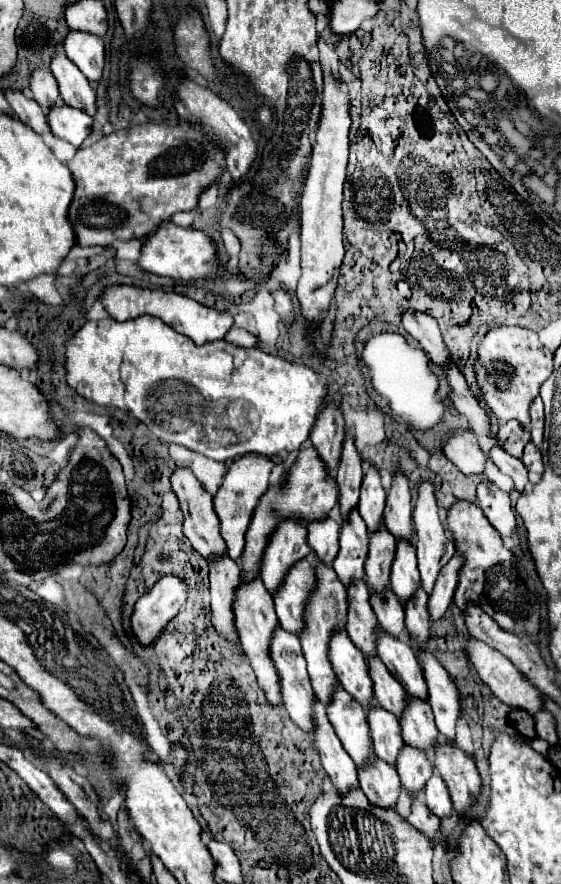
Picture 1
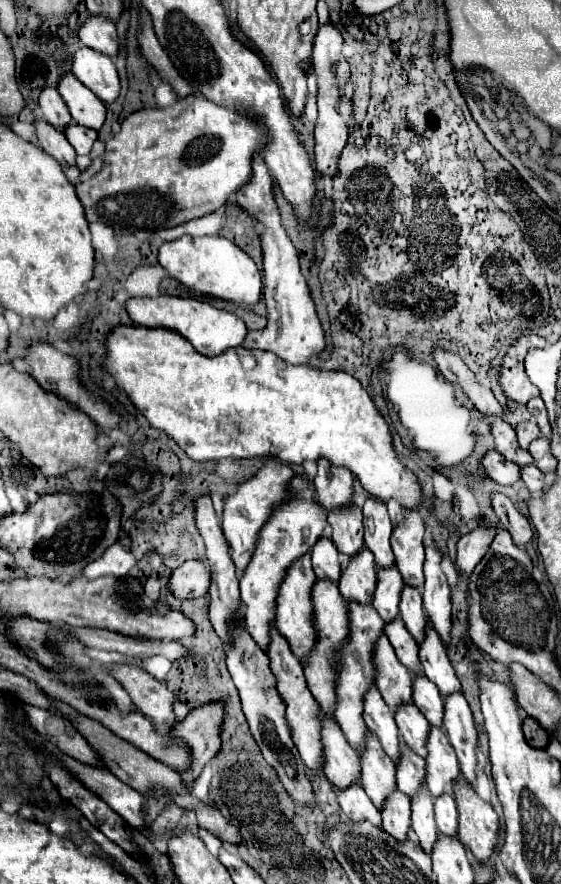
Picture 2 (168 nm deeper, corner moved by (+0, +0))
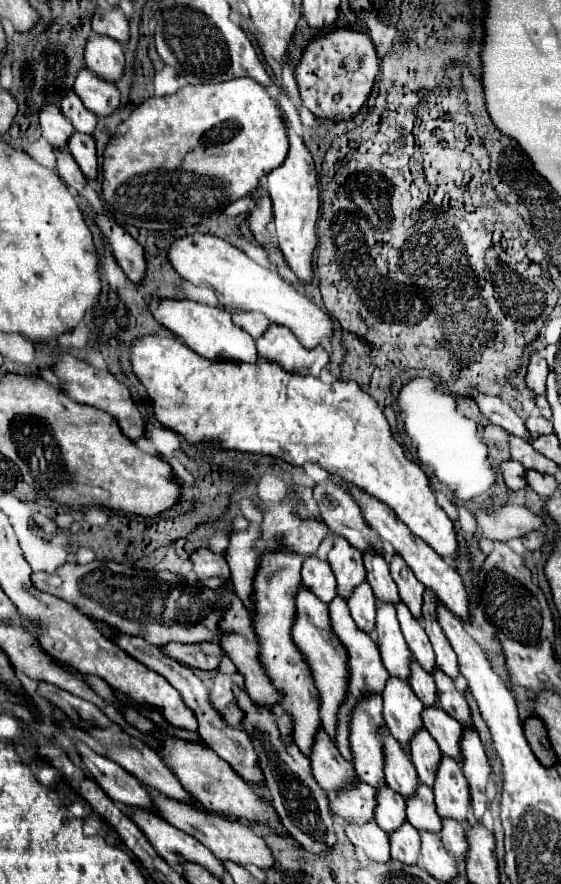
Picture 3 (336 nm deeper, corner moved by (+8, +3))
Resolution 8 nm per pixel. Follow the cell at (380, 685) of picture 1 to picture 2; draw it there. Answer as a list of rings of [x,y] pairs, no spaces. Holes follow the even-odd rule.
[[[409,704],[409,706],[401,706],[395,712],[395,722],[399,726],[405,744],[411,750],[415,750],[415,754],[419,754],[421,758],[427,758],[425,744],[427,744],[427,730],[431,730],[431,726],[425,720],[425,716],[413,704]]]

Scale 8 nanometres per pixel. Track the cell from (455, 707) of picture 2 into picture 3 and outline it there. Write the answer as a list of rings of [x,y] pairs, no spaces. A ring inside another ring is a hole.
[[[463,727],[459,749],[461,749],[461,769],[463,769],[463,775],[469,783],[469,791],[471,791],[473,817],[477,821],[481,821],[481,815],[487,809],[485,785],[487,785],[487,777],[491,773],[491,767],[487,763],[479,735],[473,727]]]

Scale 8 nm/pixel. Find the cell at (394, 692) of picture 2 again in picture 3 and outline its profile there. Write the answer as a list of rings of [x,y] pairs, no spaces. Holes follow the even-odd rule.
[[[389,677],[383,689],[383,719],[391,729],[391,735],[395,735],[395,739],[403,743],[405,751],[411,735],[415,735],[415,731],[423,727],[421,711],[423,703],[411,691],[409,683],[405,679]]]

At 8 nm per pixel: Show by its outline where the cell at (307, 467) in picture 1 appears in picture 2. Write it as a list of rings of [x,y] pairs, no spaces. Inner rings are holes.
[[[297,476],[291,482],[291,490],[293,490],[291,502],[285,502],[283,506],[279,506],[273,512],[271,520],[263,526],[253,560],[241,576],[241,600],[245,604],[245,612],[243,612],[245,626],[251,638],[255,638],[257,646],[265,652],[269,650],[269,644],[271,644],[271,628],[275,622],[275,598],[279,592],[279,582],[283,582],[283,574],[287,574],[287,568],[291,566],[291,562],[307,554],[321,538],[321,532],[327,526],[327,512],[317,502],[311,482]]]

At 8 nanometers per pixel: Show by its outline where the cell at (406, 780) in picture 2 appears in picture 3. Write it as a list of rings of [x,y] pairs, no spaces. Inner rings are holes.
[[[419,783],[413,795],[405,799],[407,803],[407,819],[413,823],[415,829],[429,829],[429,831],[439,831],[441,827],[441,817],[435,811],[433,803],[433,791],[425,783]]]

